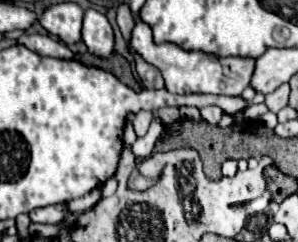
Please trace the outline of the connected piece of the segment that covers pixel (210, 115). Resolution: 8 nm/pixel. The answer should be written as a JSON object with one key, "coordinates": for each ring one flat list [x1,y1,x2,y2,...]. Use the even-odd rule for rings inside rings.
{"coordinates":[[211,105,211,107,203,107,203,109,201,109,201,115,203,115,203,119,205,119,207,123,217,125,217,123,219,123,219,119,221,119,221,115,223,115,223,111,221,111,219,107]]}

